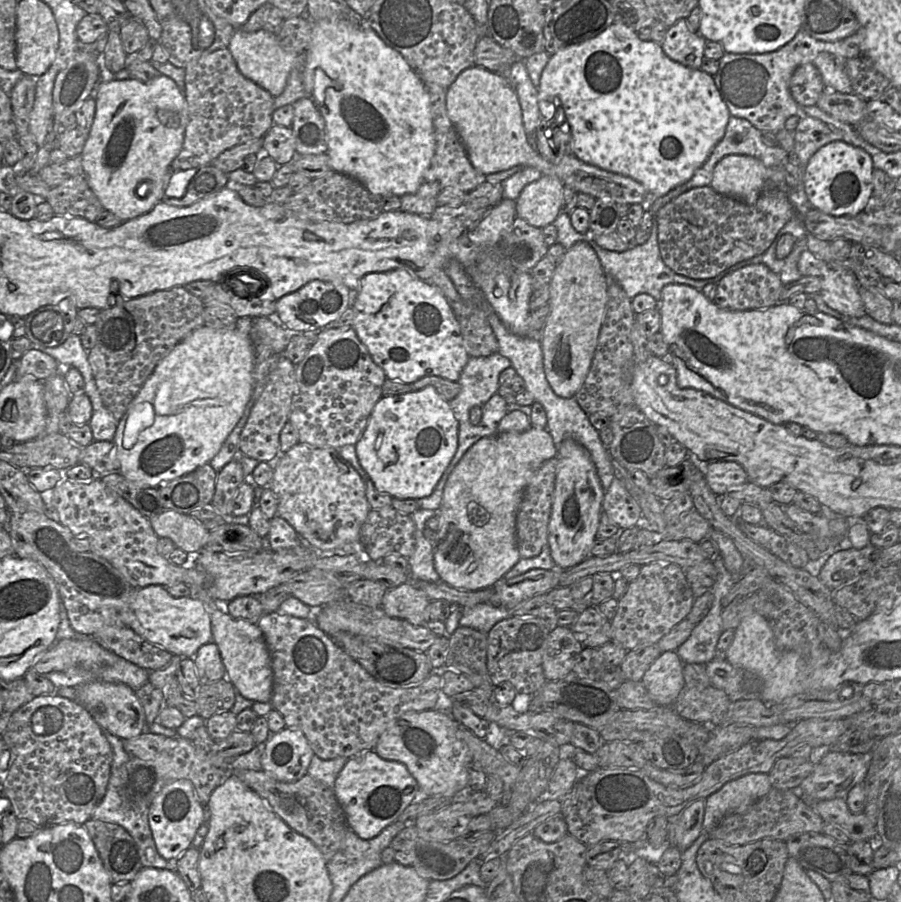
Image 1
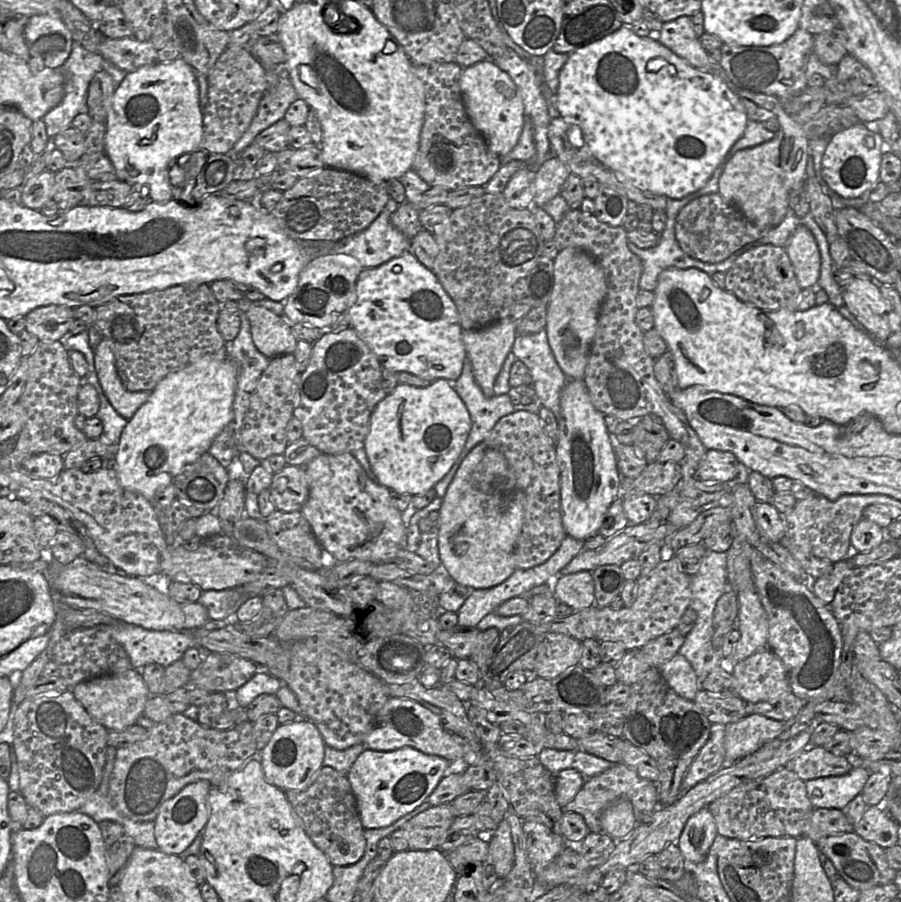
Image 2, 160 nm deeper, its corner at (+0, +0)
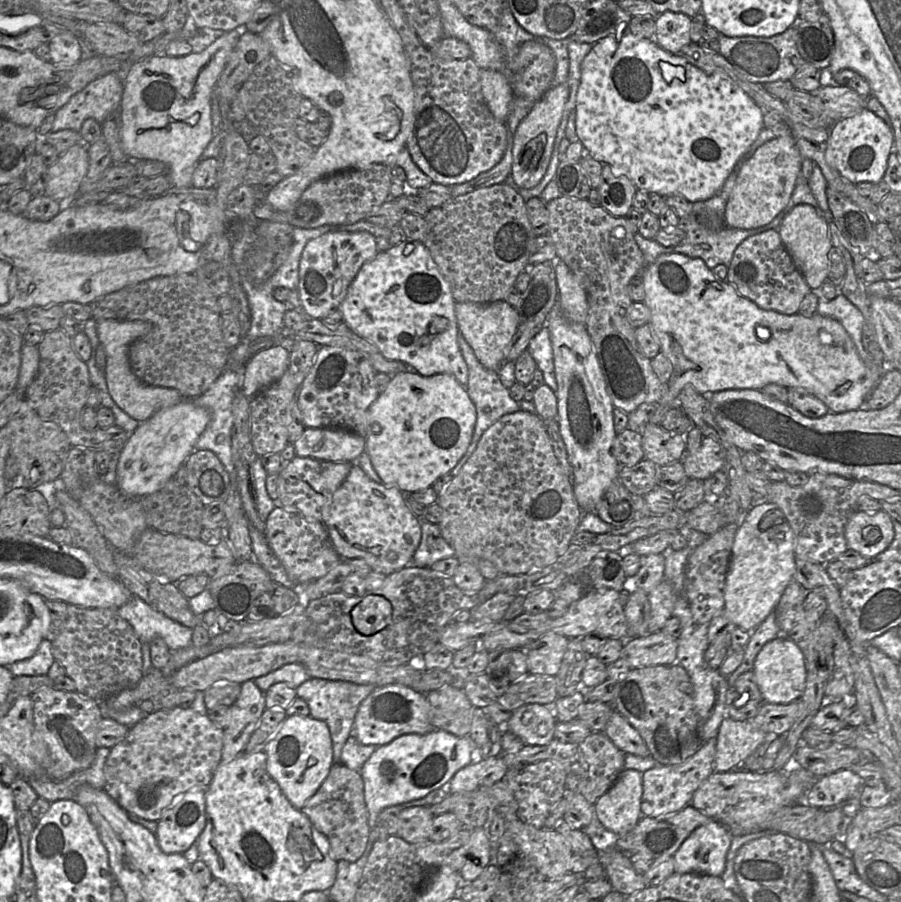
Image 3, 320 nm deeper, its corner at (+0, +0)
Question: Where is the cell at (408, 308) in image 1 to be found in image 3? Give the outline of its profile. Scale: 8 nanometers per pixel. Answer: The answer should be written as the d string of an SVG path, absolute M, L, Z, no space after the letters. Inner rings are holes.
M403 241L384 252L378 252L361 267L338 309L343 322L355 334L372 344L386 359L403 362L423 376L448 373L466 387L468 368L458 345L455 303L449 283L424 244Z

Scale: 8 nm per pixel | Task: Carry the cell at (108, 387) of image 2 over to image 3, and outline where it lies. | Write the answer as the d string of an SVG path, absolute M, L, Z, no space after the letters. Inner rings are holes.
M103 319L97 321L97 335L106 355L104 375L109 394L119 408L140 423L149 419L158 410L173 406L184 399L174 388L150 386L141 382L131 370L129 364L130 345L138 338L146 336L151 330L152 324L141 320Z

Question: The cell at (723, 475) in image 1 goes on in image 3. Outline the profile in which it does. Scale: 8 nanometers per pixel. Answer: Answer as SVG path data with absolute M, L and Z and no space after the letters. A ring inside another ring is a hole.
M704 437L700 448L693 454L686 454L682 459L689 479L707 480L717 471L723 470L725 452L722 446L710 437Z

